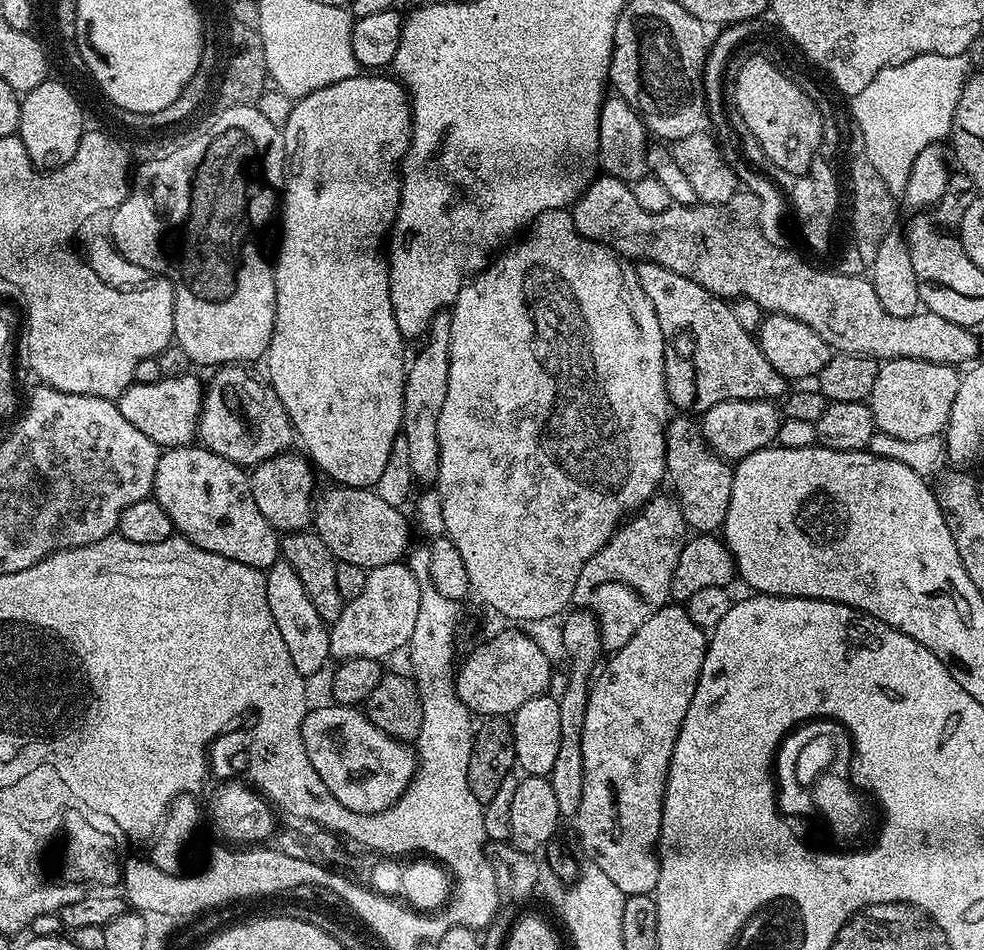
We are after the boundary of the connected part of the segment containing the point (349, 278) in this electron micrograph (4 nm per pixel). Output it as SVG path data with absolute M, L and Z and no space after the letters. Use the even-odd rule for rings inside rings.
M357 74L342 82L319 88L295 101L289 120L283 126L287 176L282 187L284 225L280 228L280 253L274 256L276 274L276 321L274 334L266 353L268 360L267 383L276 391L290 418L295 435L304 443L307 459L329 476L329 481L346 488L372 488L386 466L386 458L394 446L394 438L402 432L402 402L404 401L404 374L406 337L394 322L394 306L390 302L388 265L382 255L382 245L392 231L396 211L400 205L398 173L408 147L412 145L412 106L403 84L388 74Z

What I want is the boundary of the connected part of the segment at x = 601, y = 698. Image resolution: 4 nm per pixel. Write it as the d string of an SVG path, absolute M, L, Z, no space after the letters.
M669 602L634 630L634 638L630 638L622 650L607 657L608 665L606 660L586 692L586 718L582 726L582 802L574 823L581 846L592 855L589 856L591 863L596 864L625 896L652 894L656 890L660 873L658 845L670 758L686 710L690 710L690 698L694 698L707 649L705 629L691 621L687 607Z

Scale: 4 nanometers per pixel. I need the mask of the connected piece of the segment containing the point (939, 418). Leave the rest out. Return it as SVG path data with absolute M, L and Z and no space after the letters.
M894 358L880 364L874 390L866 401L876 423L877 432L891 434L893 438L930 438L939 436L947 429L950 410L958 394L961 373L953 365L926 362L918 358Z

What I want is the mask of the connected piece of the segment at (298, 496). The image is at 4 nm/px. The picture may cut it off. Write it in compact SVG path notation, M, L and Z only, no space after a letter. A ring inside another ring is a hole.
M281 454L269 460L264 460L251 469L250 479L252 482L252 497L262 510L262 518L270 522L277 533L298 532L307 529L314 520L314 491L312 492L312 472L314 468L303 455L292 456L293 454Z

